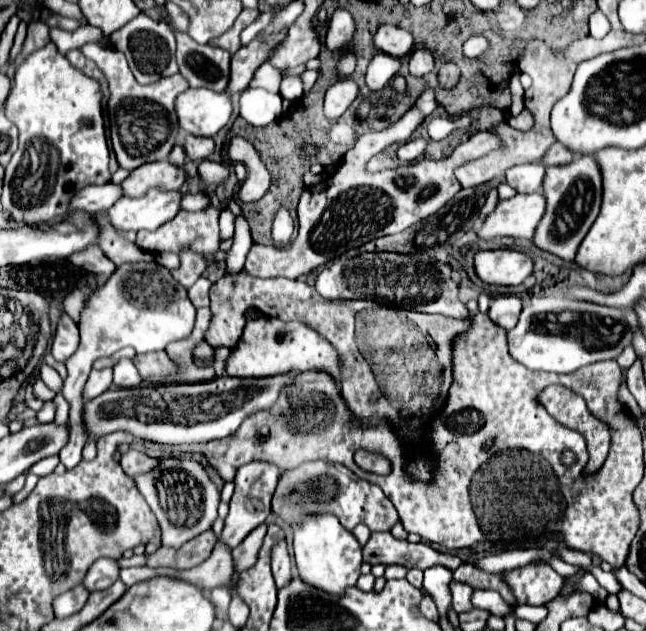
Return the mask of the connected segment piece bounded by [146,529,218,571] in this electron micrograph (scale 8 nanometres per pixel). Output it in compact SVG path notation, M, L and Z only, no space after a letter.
M208 529L202 535L194 537L192 541L184 543L178 549L162 545L156 553L146 555L146 567L152 567L152 569L172 567L172 569L178 569L178 571L192 569L192 567L204 563L210 557L216 539L218 537L212 533L212 529Z

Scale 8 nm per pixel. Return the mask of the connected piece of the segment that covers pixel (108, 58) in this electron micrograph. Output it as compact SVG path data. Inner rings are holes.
M84 45L80 47L82 55L96 63L96 67L106 75L108 79L108 121L110 121L110 139L112 147L118 159L118 165L122 169L134 171L142 163L148 161L160 161L166 159L176 143L180 125L174 101L180 93L188 89L188 81L176 73L172 75L172 83L152 83L152 85L140 85L126 63L126 57L122 51L114 47L100 47L100 45Z

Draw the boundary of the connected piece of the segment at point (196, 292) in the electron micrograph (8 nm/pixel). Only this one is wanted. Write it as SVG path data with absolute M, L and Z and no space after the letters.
M200 277L190 289L188 289L188 297L194 303L194 307L208 307L208 291L210 291L212 283L206 277Z

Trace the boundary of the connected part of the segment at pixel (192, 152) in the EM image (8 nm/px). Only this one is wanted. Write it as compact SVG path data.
M188 135L186 143L184 143L184 149L186 149L188 159L204 161L214 153L216 143L214 143L212 137L192 137L192 135Z

